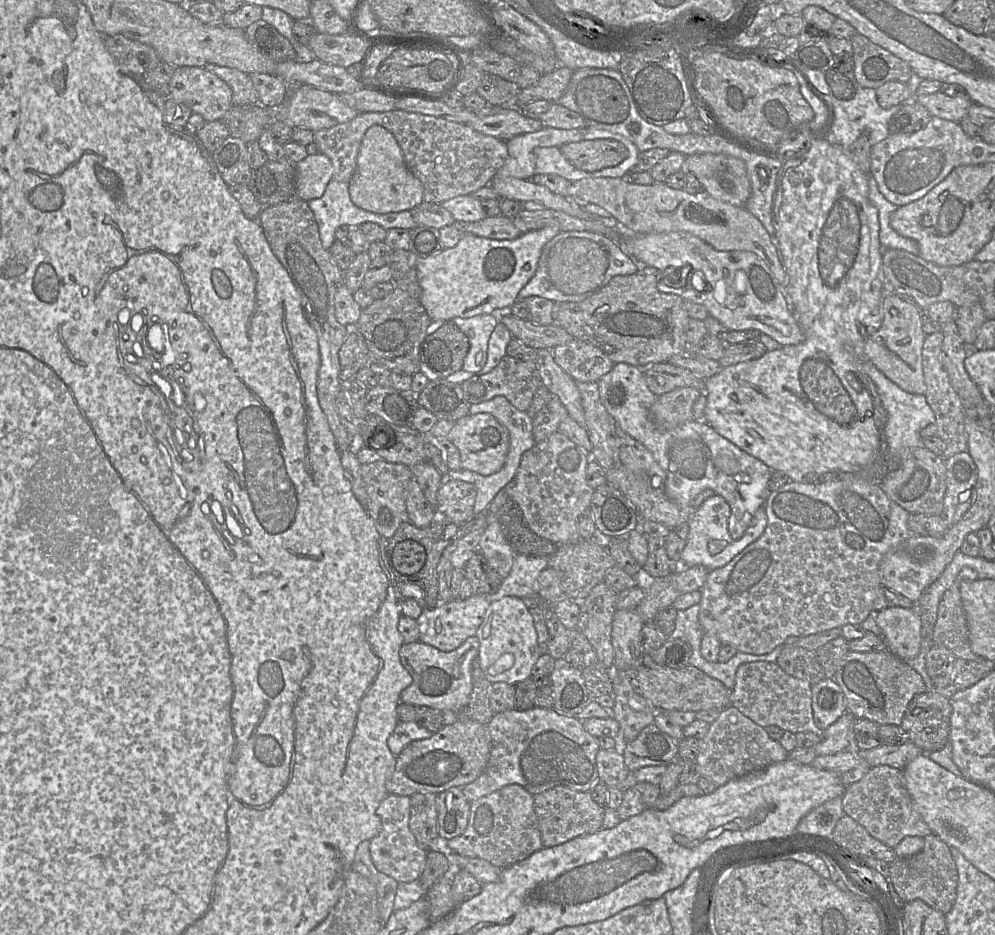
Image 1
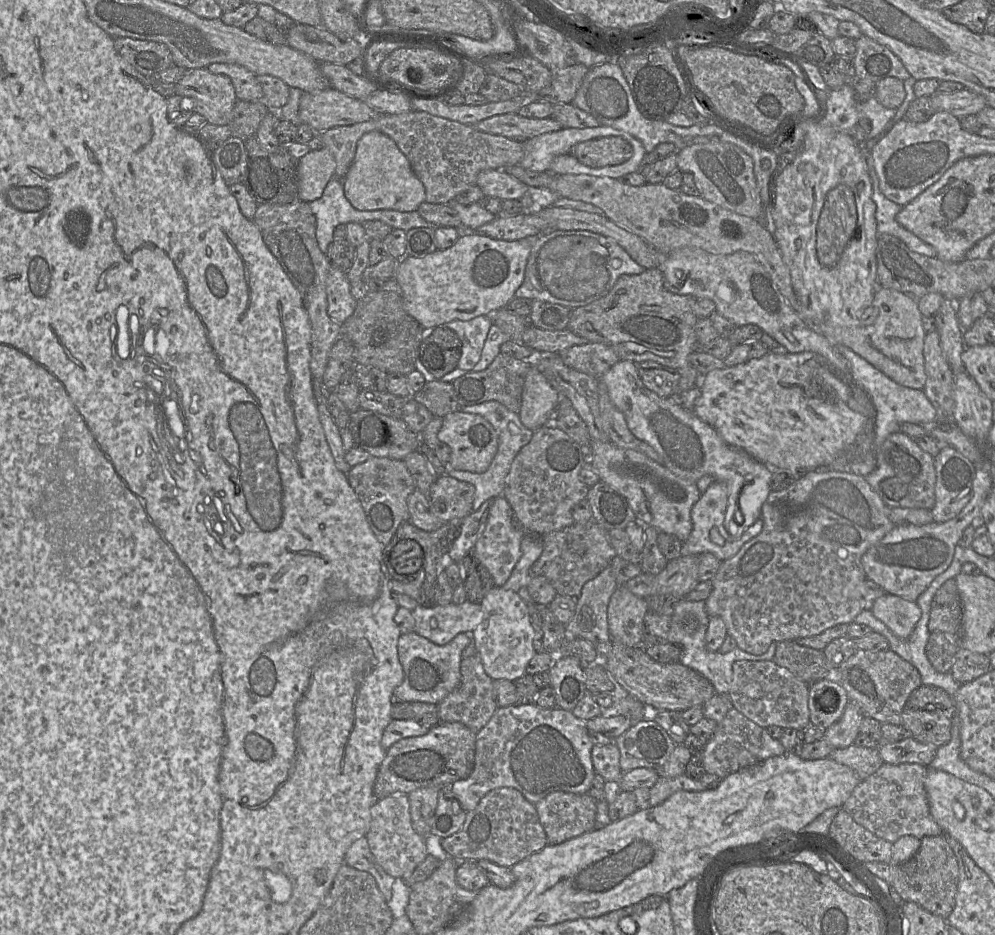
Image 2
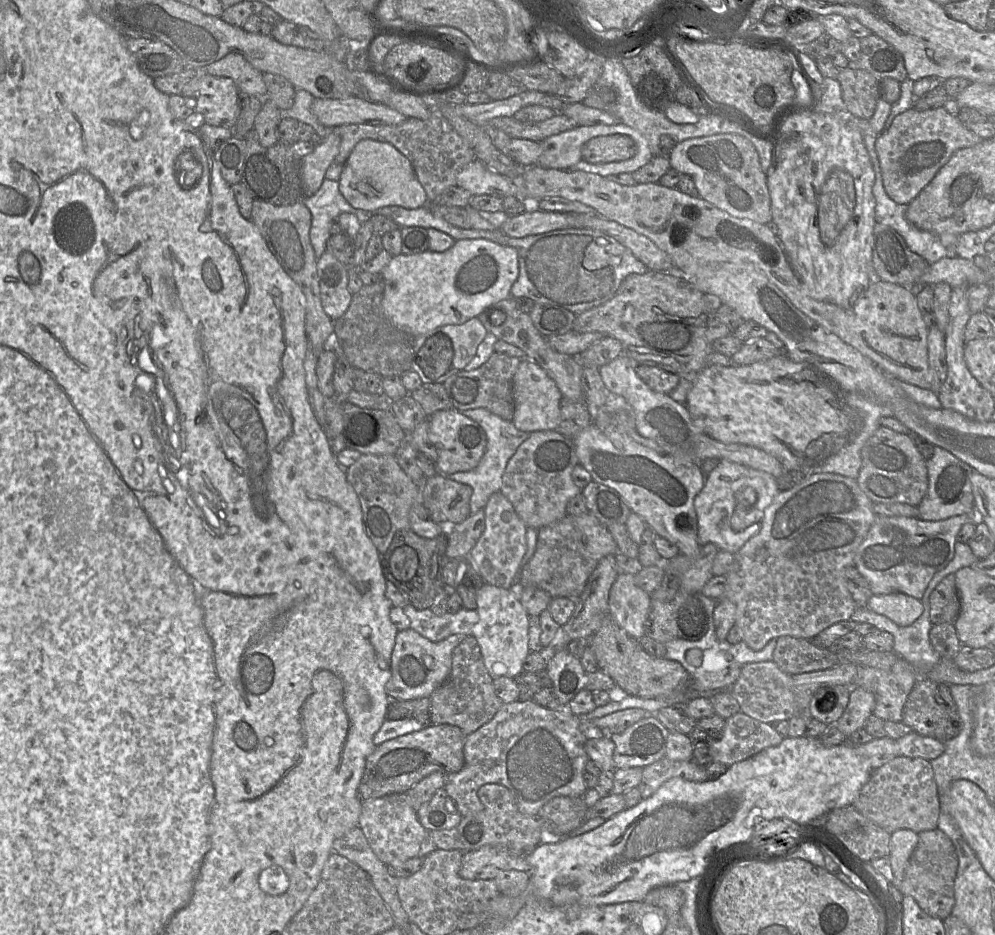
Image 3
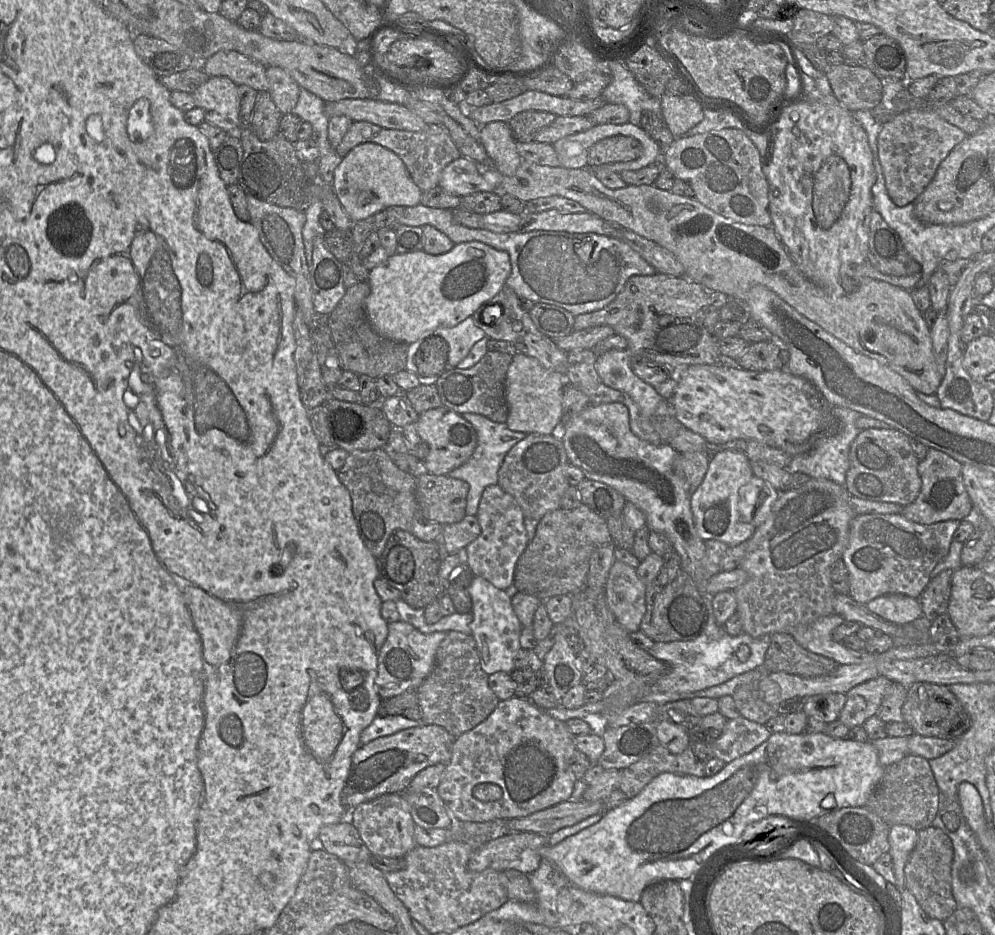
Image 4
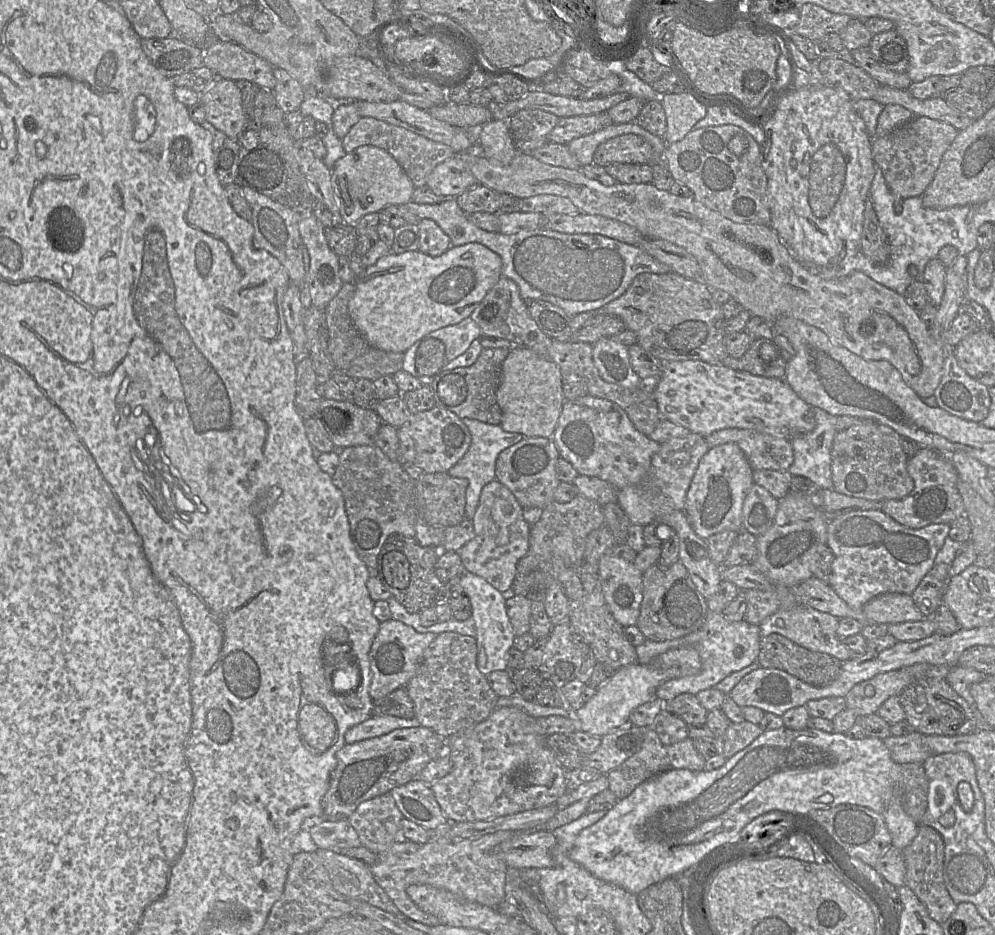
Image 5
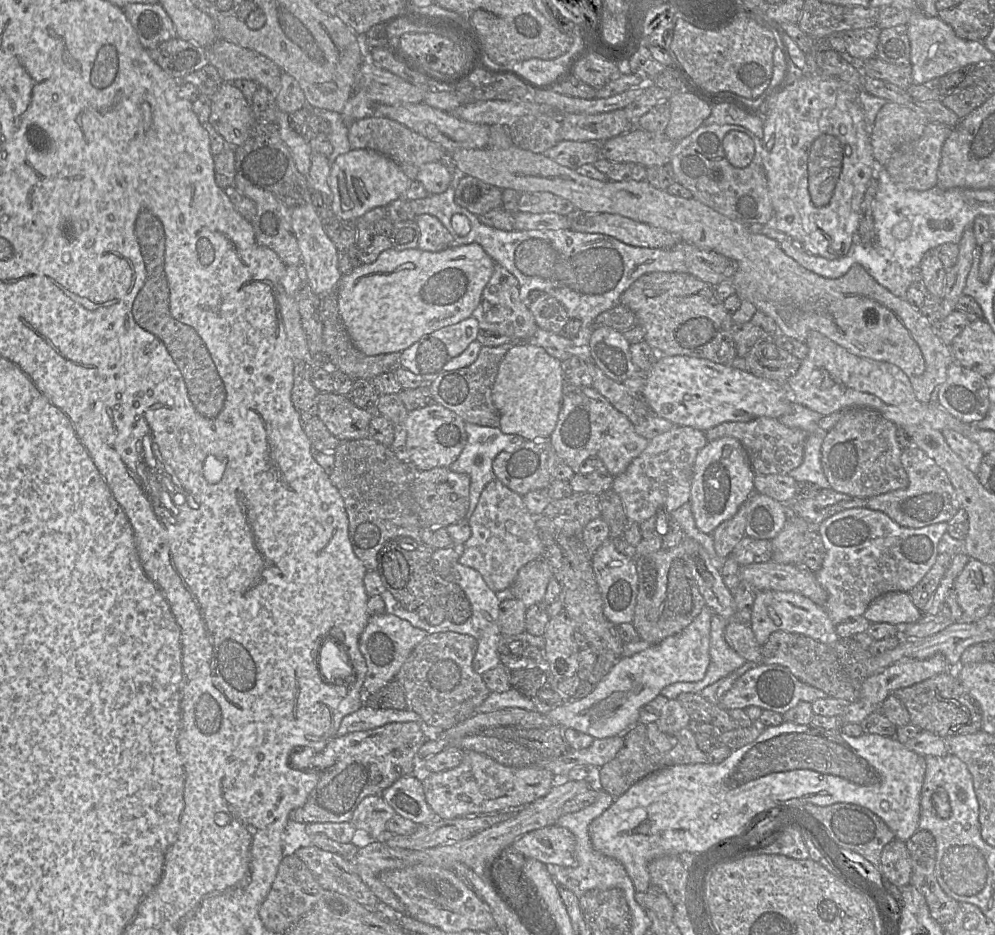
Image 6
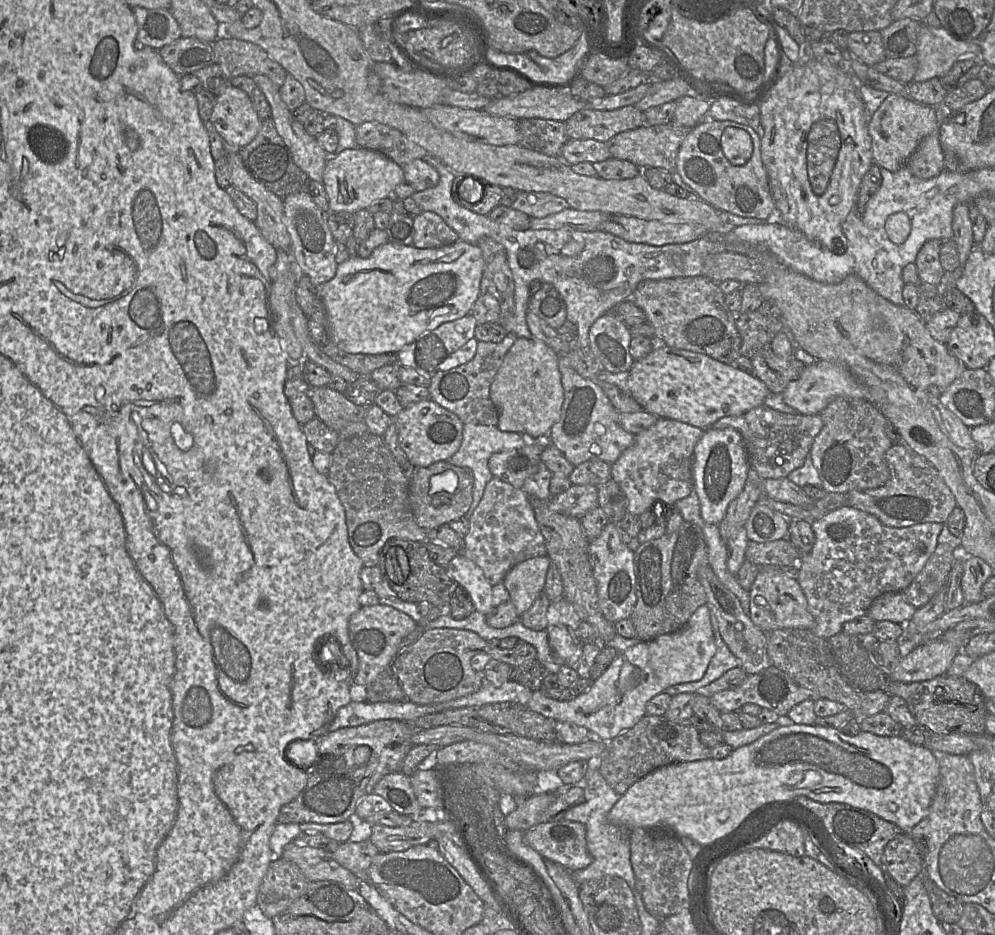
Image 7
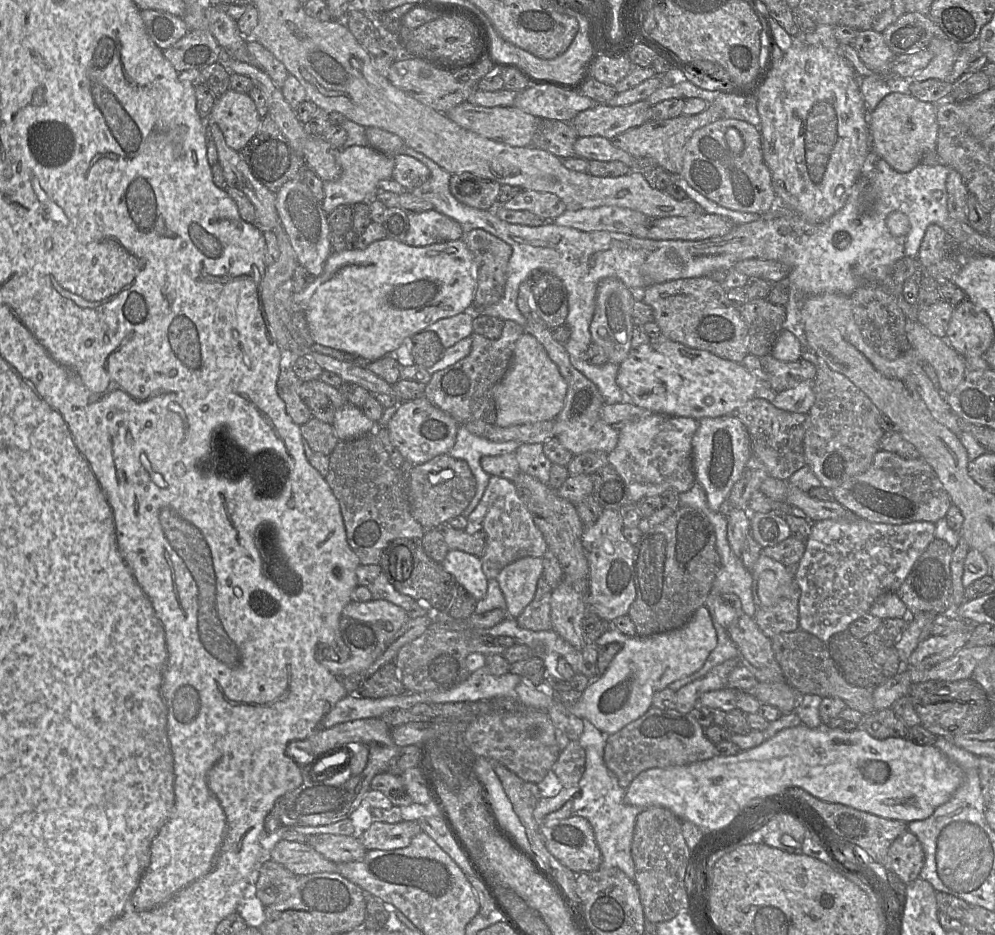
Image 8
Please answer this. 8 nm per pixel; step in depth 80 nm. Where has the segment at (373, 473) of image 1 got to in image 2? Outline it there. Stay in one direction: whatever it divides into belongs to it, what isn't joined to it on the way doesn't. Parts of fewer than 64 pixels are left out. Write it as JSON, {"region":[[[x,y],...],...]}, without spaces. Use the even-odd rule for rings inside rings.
{"region":[[[373,456],[351,467],[347,479],[361,502],[372,532],[382,545],[387,546],[398,527],[409,521],[407,500],[416,490],[415,481],[404,461]]]}

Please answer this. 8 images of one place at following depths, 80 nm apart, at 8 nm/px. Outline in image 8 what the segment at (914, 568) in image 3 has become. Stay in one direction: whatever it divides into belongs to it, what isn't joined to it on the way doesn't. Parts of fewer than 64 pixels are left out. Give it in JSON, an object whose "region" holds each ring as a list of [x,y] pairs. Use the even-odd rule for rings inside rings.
{"region":[[[861,518],[855,521],[827,519],[812,522],[805,551],[795,566],[795,578],[800,588],[799,628],[825,643],[835,633],[848,630],[852,622],[869,612],[872,604],[882,594],[896,593],[934,538],[935,524],[927,521],[899,525],[873,523]]]}

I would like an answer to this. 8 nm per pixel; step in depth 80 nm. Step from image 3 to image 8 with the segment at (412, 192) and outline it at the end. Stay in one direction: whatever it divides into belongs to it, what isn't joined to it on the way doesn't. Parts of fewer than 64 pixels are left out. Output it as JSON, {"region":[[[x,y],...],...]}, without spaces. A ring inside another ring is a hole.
{"region":[[[350,146],[338,152],[337,162],[341,167],[341,174],[337,180],[324,181],[324,198],[321,206],[326,214],[331,213],[339,205],[354,206],[361,202],[369,202],[378,192],[381,180],[393,179],[394,156],[388,156],[371,146]]]}

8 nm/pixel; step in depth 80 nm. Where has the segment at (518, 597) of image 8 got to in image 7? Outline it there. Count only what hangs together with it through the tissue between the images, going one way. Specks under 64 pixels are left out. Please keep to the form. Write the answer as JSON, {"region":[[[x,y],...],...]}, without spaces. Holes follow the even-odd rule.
{"region":[[[547,555],[530,558],[513,566],[504,577],[502,583],[519,615],[527,611],[544,591],[550,563]]]}

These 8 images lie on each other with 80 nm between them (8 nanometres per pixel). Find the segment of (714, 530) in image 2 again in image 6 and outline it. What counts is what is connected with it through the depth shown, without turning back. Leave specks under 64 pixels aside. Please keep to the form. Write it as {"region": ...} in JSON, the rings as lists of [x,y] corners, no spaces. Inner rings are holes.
{"region":[[[722,437],[707,444],[694,461],[689,502],[696,527],[711,534],[722,522],[732,518],[755,491],[755,473],[742,444],[734,437]]]}

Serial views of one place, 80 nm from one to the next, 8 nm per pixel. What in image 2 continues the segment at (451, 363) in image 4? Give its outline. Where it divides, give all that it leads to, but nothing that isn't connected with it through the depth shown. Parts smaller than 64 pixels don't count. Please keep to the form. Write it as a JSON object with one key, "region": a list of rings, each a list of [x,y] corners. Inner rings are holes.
{"region":[[[486,315],[477,316],[468,321],[454,320],[438,327],[453,330],[462,342],[462,352],[457,368],[470,372],[481,358],[481,353],[489,329],[492,326]]]}

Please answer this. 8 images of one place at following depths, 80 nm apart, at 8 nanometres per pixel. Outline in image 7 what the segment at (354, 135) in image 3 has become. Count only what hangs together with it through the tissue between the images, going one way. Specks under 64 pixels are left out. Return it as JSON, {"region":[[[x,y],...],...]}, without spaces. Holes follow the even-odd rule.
{"region":[[[376,121],[357,125],[355,136],[359,147],[381,152],[400,167],[429,154],[401,131]]]}

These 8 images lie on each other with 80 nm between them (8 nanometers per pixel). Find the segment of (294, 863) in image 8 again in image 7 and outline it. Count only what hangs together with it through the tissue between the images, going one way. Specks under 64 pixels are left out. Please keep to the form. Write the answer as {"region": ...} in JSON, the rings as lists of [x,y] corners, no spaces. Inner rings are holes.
{"region":[[[291,842],[284,847],[282,858],[295,863],[309,882],[333,881],[349,889],[359,889],[360,880],[340,865],[332,852]]]}

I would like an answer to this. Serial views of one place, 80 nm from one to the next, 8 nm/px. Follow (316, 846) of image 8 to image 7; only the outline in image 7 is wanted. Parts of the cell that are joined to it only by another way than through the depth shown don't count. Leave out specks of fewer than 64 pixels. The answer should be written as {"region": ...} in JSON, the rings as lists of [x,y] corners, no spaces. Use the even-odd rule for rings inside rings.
{"region":[[[370,841],[343,842],[332,852],[333,858],[343,867],[350,870],[361,882],[369,882],[369,867],[373,858],[380,853]]]}

